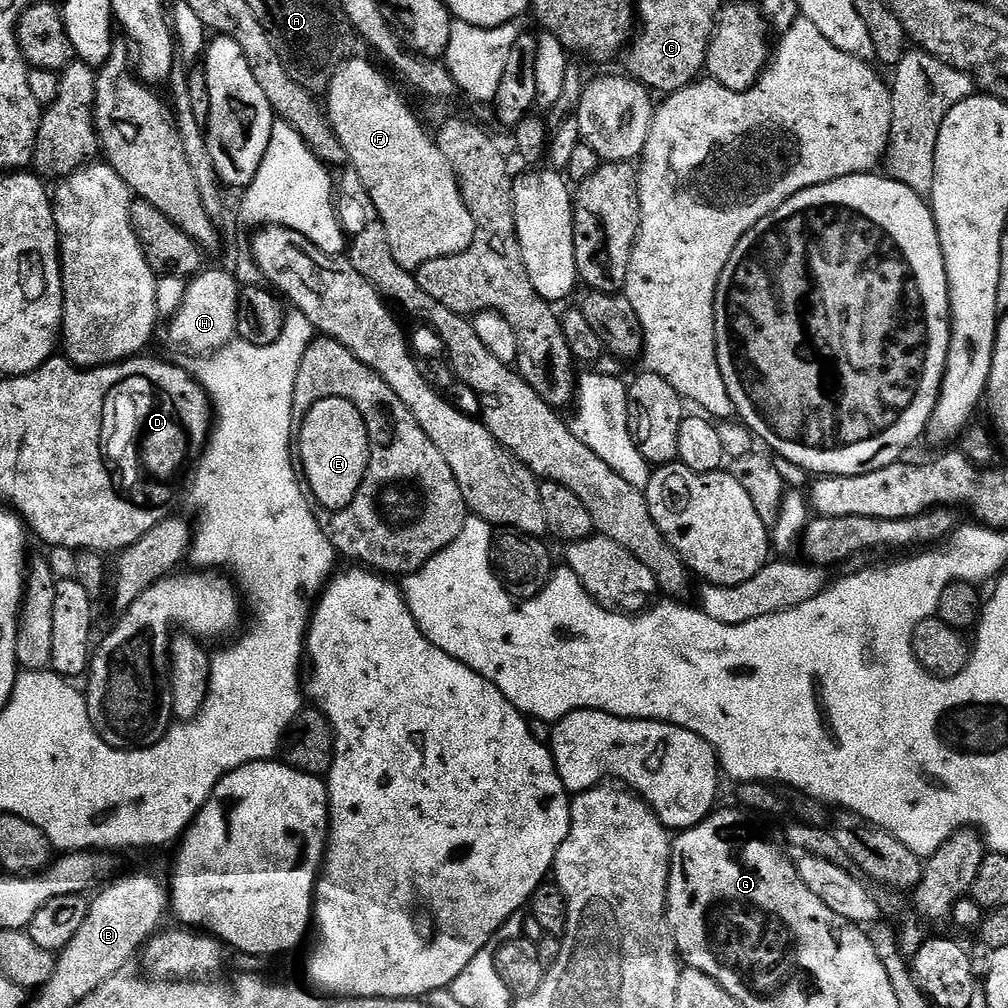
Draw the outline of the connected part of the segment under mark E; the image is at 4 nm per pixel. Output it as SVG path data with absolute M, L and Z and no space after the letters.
M346 399L319 400L312 404L311 410L301 420L296 446L304 484L311 497L316 498L326 512L340 512L353 500L366 462L366 432L366 423L357 408Z

